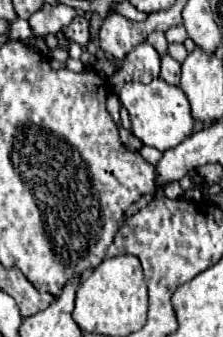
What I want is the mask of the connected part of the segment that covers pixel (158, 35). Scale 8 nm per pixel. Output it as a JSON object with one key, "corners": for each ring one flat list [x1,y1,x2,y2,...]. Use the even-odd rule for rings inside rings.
{"corners":[[161,31,151,33,151,35,147,37,147,43,153,45,159,55,165,55,165,53,167,53,167,39,165,39,165,33,161,33]]}

